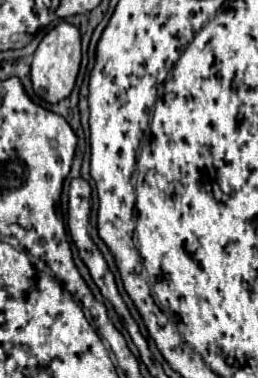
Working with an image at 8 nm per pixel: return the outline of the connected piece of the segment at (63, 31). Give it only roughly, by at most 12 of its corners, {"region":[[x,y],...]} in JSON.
{"region":[[58,24],[32,58],[34,94],[70,96],[82,60],[80,32]]}

